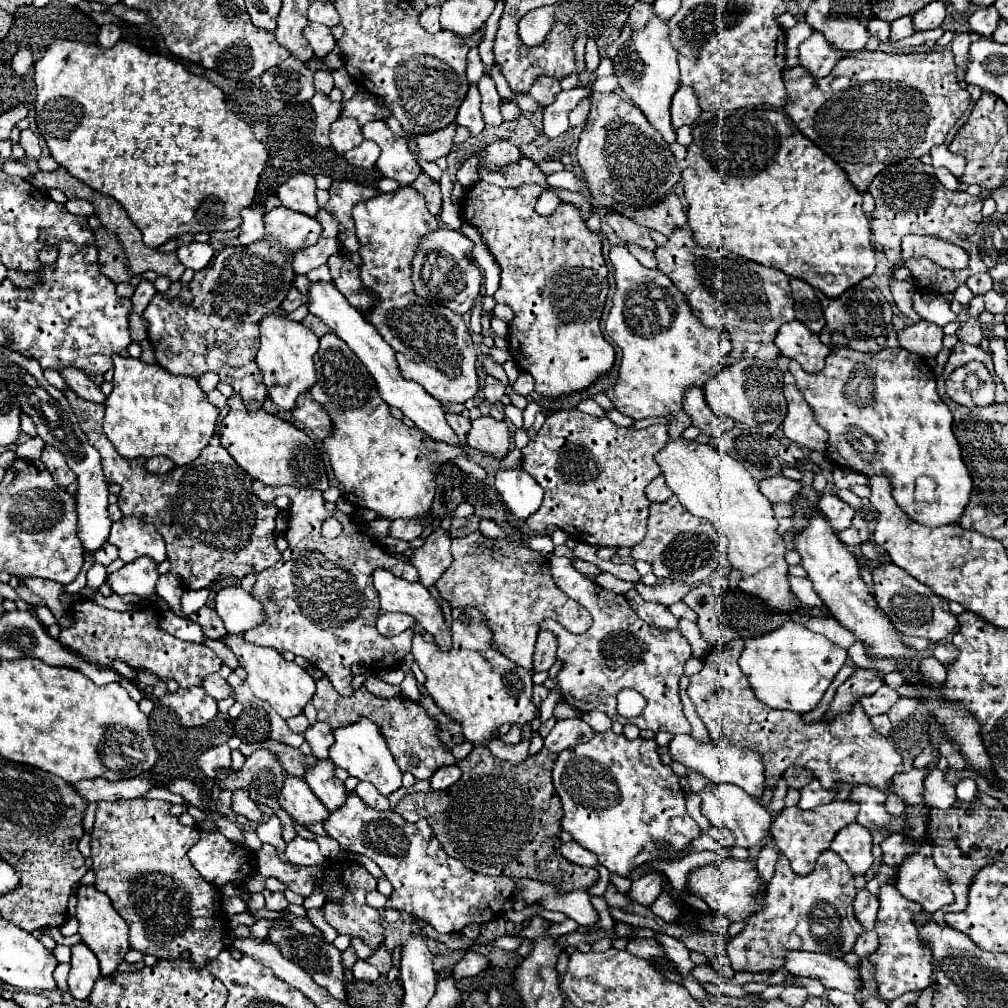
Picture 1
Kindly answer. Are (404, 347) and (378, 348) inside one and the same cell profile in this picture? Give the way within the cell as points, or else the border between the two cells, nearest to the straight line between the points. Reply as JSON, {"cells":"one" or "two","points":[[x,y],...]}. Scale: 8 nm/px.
{"cells":"two","points":[[364,313],[367,322],[372,324],[383,337],[383,340],[393,348],[401,376],[407,380],[418,382],[433,398],[436,398],[443,404]]}

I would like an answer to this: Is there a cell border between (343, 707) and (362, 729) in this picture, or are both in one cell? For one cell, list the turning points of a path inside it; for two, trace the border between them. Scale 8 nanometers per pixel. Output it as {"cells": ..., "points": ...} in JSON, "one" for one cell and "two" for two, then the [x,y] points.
{"cells":"two","points":[[336,729],[349,726],[349,724],[353,724],[359,718],[365,717],[378,724],[381,727],[382,733]]}

